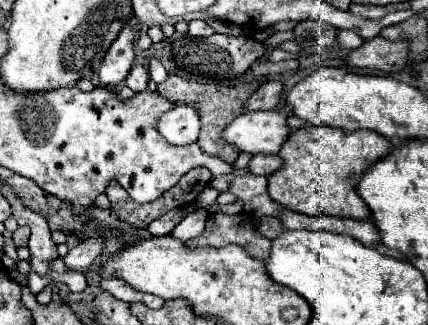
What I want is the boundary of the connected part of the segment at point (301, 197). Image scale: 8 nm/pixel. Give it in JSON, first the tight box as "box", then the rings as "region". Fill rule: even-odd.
{"box":[267,127,391,219],"region":[[[301,127],[289,135],[285,145],[279,151],[279,157],[283,161],[281,169],[271,173],[267,179],[269,197],[279,203],[285,209],[305,213],[305,215],[337,215],[337,217],[353,217],[353,219],[369,219],[371,211],[365,205],[365,201],[355,193],[355,183],[359,181],[363,169],[377,161],[377,157],[385,157],[389,153],[391,145],[385,137],[381,137],[375,131],[369,129],[357,129],[357,131],[345,131],[337,127]]]}

